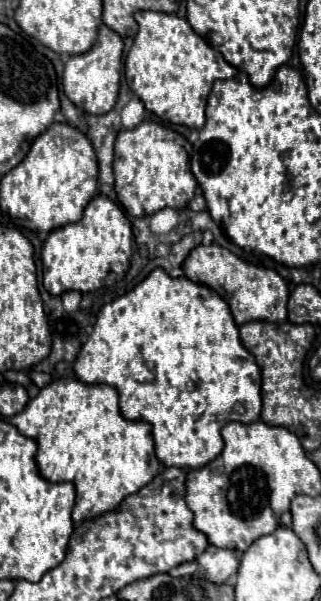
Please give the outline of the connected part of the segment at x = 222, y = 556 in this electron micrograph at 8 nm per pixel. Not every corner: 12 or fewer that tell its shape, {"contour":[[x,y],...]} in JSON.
{"contour":[[207,547],[197,557],[211,583],[229,581],[239,567],[239,553]]}

